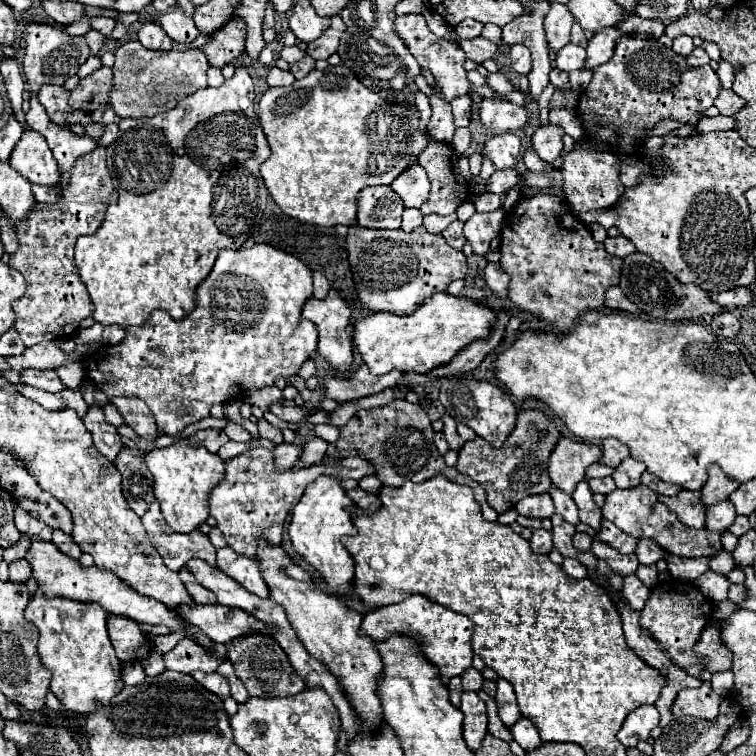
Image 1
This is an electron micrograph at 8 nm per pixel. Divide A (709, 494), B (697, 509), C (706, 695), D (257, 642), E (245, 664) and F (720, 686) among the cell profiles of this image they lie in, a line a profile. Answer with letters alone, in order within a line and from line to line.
A
B
C
D E
F

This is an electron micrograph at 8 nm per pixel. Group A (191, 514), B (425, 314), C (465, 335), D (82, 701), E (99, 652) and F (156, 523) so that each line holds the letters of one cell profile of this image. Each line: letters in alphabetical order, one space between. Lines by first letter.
A
B C
D E
F

